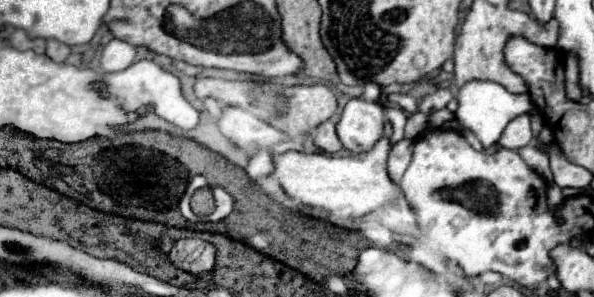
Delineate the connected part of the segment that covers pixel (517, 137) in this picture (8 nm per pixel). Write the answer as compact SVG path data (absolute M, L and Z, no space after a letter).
M522 114L522 116L518 116L516 120L512 120L506 126L506 130L504 130L504 134L502 134L502 138L500 138L498 144L502 148L508 148L508 150L518 150L518 148L528 146L532 142L532 136L534 134L532 134L530 116Z

